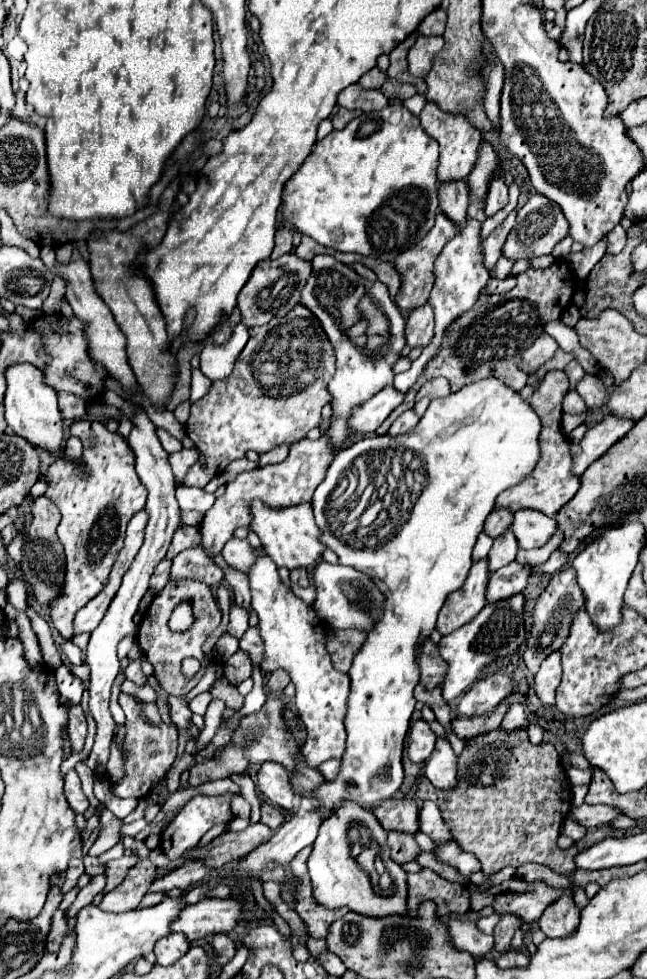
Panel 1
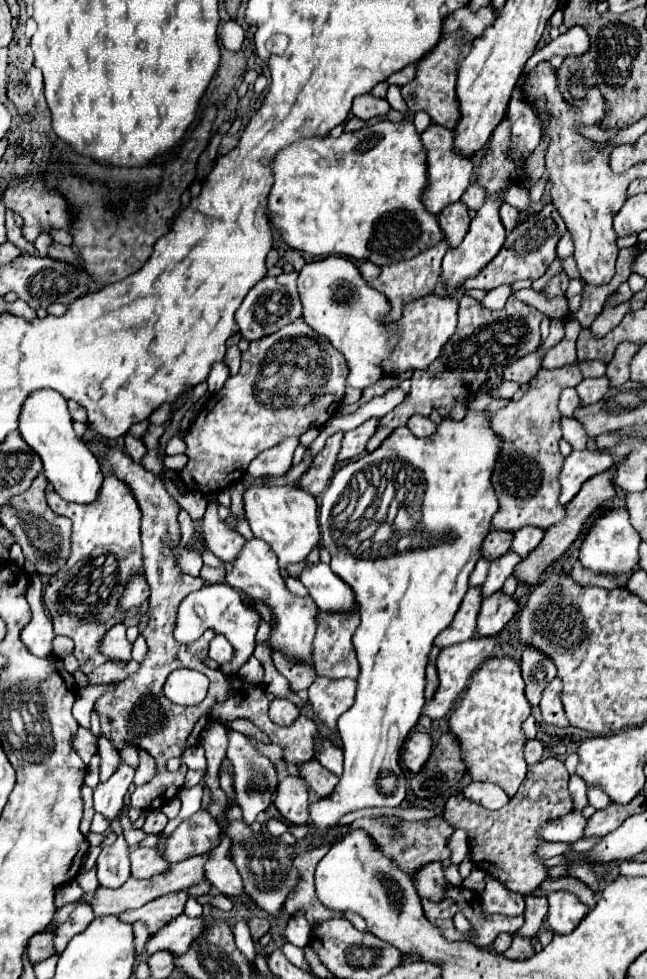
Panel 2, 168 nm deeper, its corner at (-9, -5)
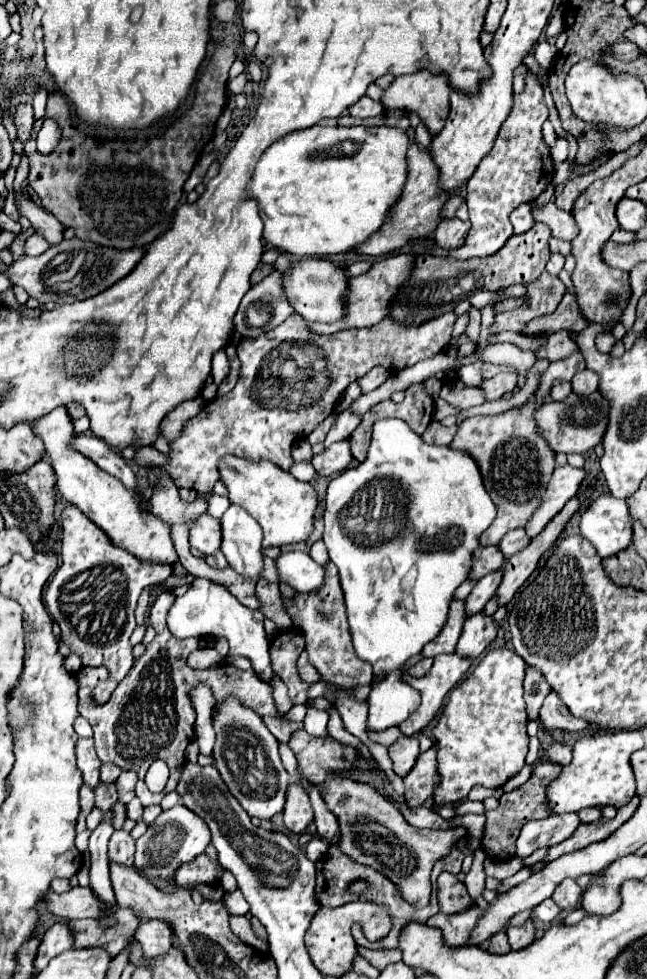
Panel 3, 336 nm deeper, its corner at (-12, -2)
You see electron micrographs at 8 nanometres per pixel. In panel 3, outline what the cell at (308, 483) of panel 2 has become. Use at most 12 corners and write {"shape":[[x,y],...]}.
{"shape":[[342,412],[330,428],[324,446],[348,438],[360,416]]}

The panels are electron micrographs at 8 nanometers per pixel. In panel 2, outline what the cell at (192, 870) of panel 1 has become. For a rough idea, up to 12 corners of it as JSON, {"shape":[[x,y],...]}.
{"shape":[[177,891],[119,915],[143,921],[149,933],[183,913],[187,893]]}

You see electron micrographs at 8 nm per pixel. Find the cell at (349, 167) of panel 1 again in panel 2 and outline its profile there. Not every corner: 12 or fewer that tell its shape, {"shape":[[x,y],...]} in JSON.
{"shape":[[411,121],[299,139],[267,217],[311,257],[443,239]]}

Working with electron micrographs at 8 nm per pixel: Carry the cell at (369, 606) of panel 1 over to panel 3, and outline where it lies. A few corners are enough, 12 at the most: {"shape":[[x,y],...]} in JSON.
{"shape":[[306,552],[276,560],[280,580],[298,592],[318,592],[326,568]]}

